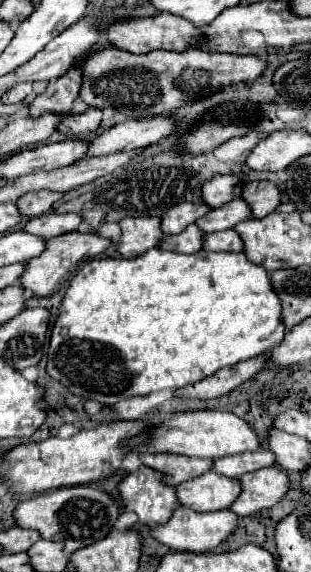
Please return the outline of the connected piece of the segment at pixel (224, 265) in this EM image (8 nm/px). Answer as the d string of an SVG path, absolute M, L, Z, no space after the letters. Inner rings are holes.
M160 248L148 250L146 254L140 254L136 258L100 258L100 260L90 260L86 262L80 272L74 276L74 280L70 282L64 300L62 300L62 312L54 324L52 330L52 338L50 338L50 348L48 348L48 366L46 372L60 380L66 388L70 388L74 394L88 398L88 400L98 400L106 406L114 406L126 398L134 398L134 396L146 396L158 390L166 390L166 388L182 388L188 384L196 384L204 378L208 378L210 374L218 372L220 368L226 366L234 366L242 360L248 360L252 356L264 354L272 348L276 348L286 334L286 326L282 322L282 304L280 298L276 294L276 290L272 288L270 282L270 274L266 270L262 270L262 266L250 262L246 258L246 254L236 254L236 252L208 252L208 250L200 250L196 254L178 254L178 252L166 252Z

